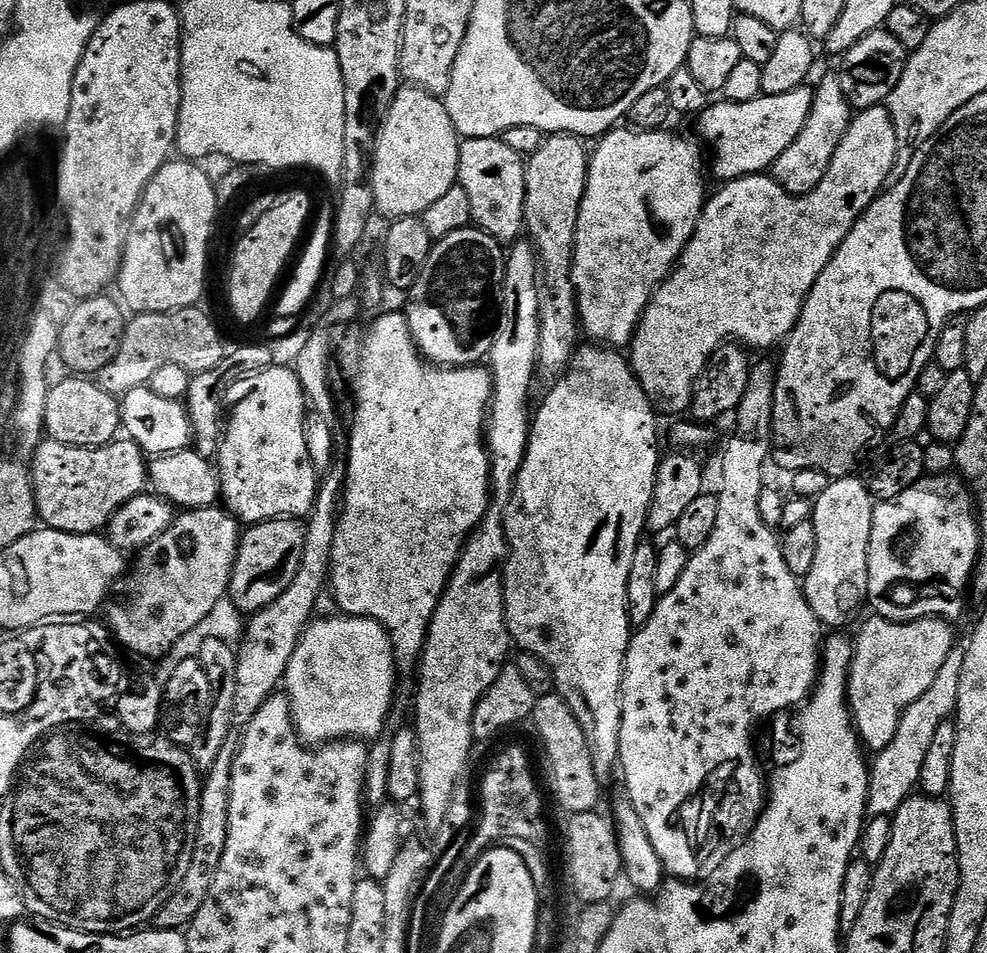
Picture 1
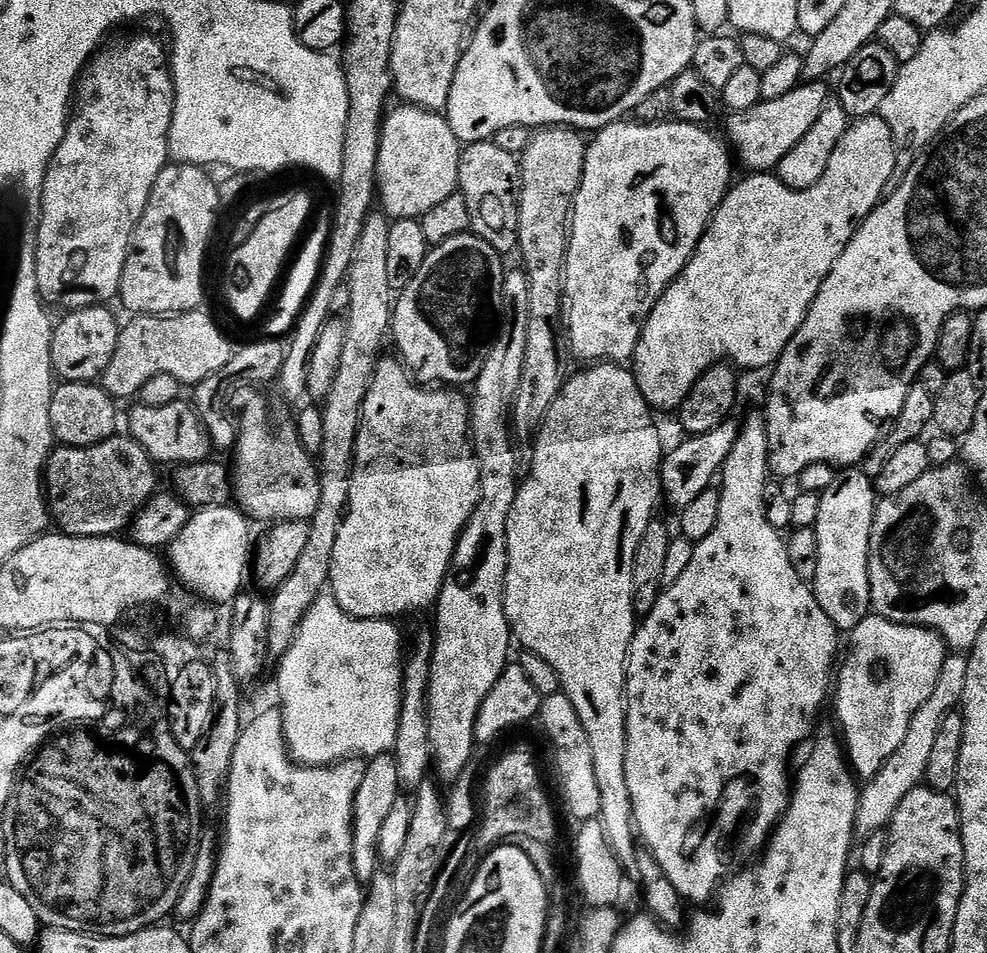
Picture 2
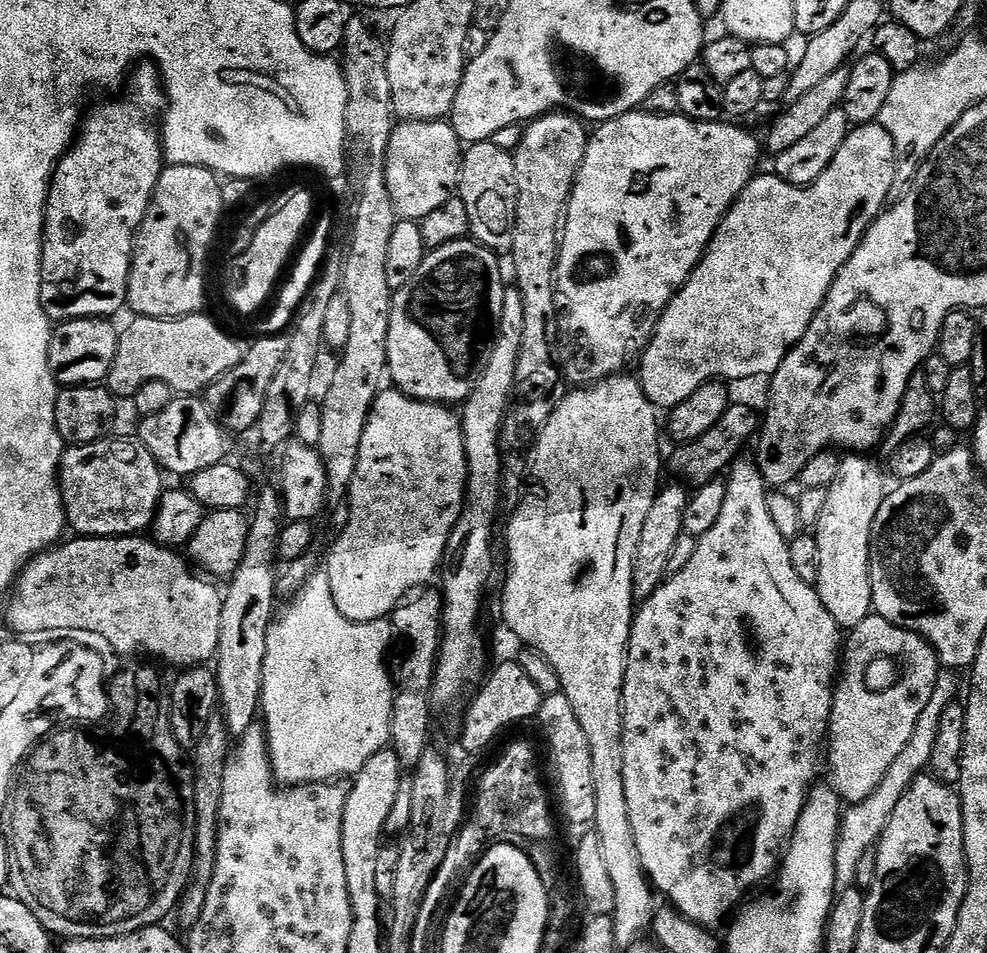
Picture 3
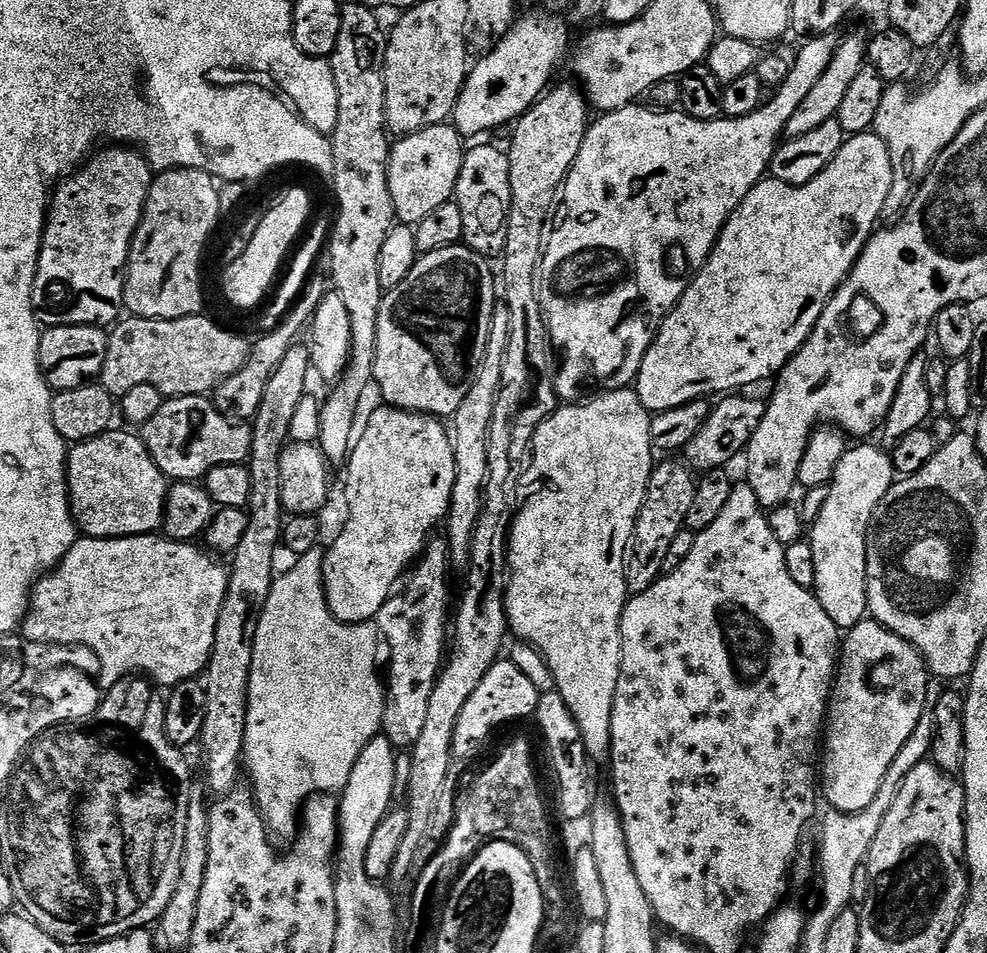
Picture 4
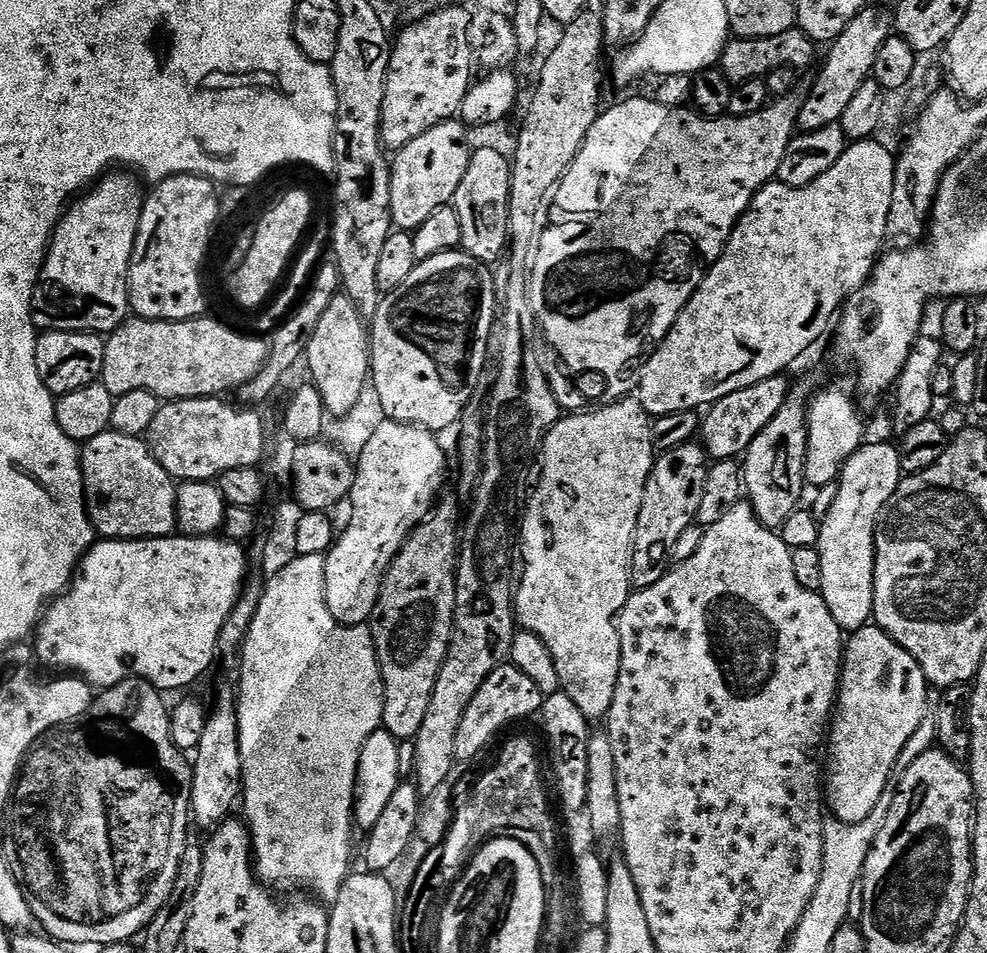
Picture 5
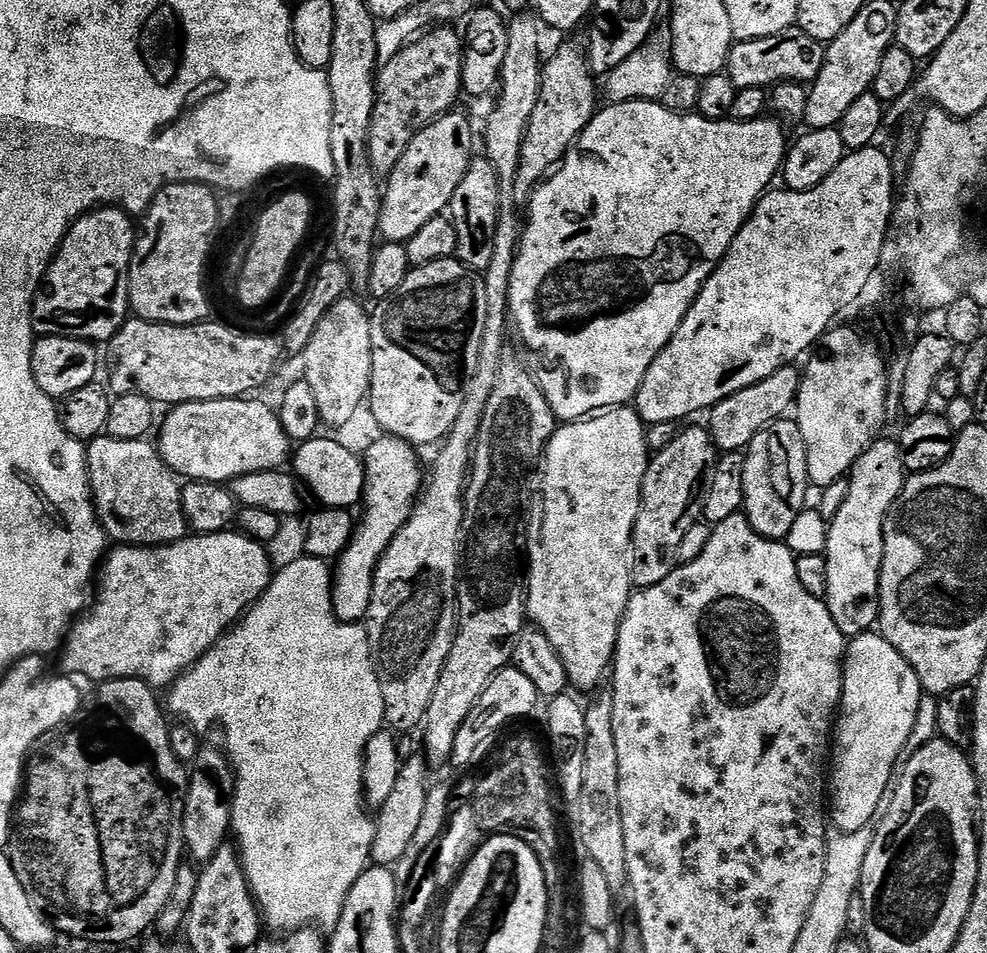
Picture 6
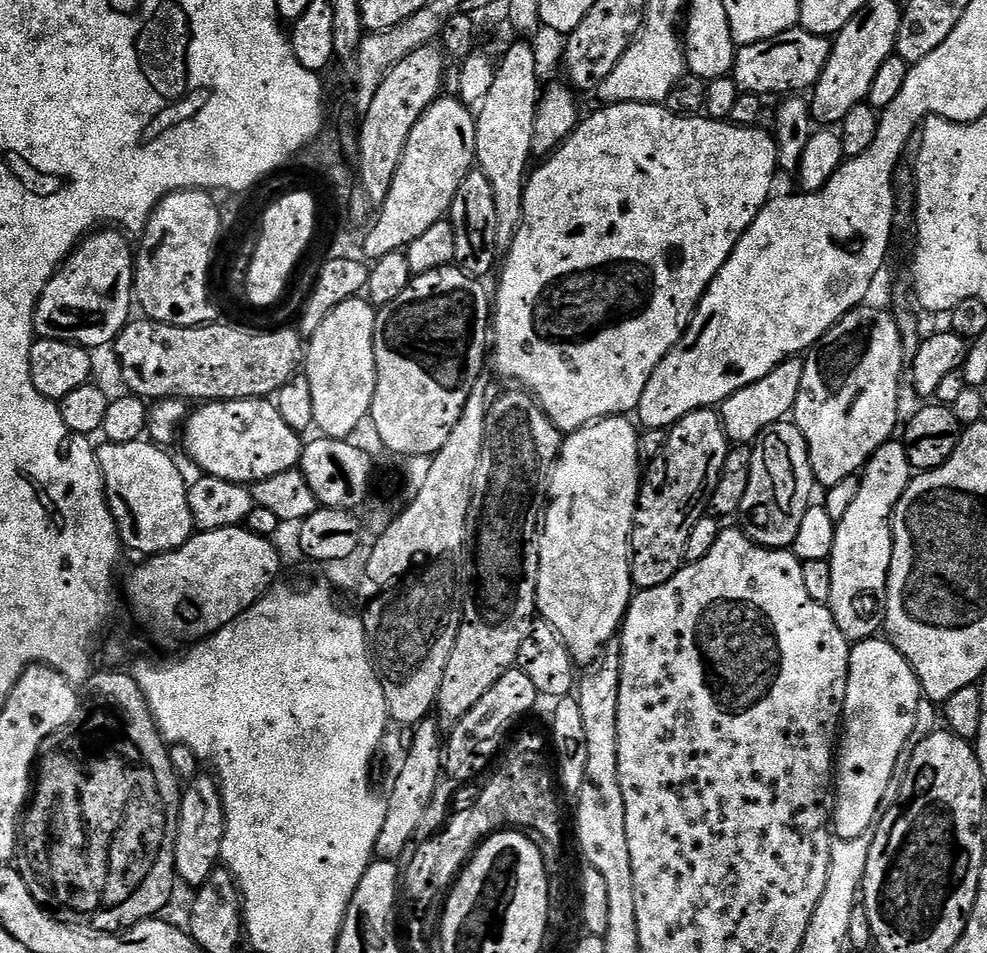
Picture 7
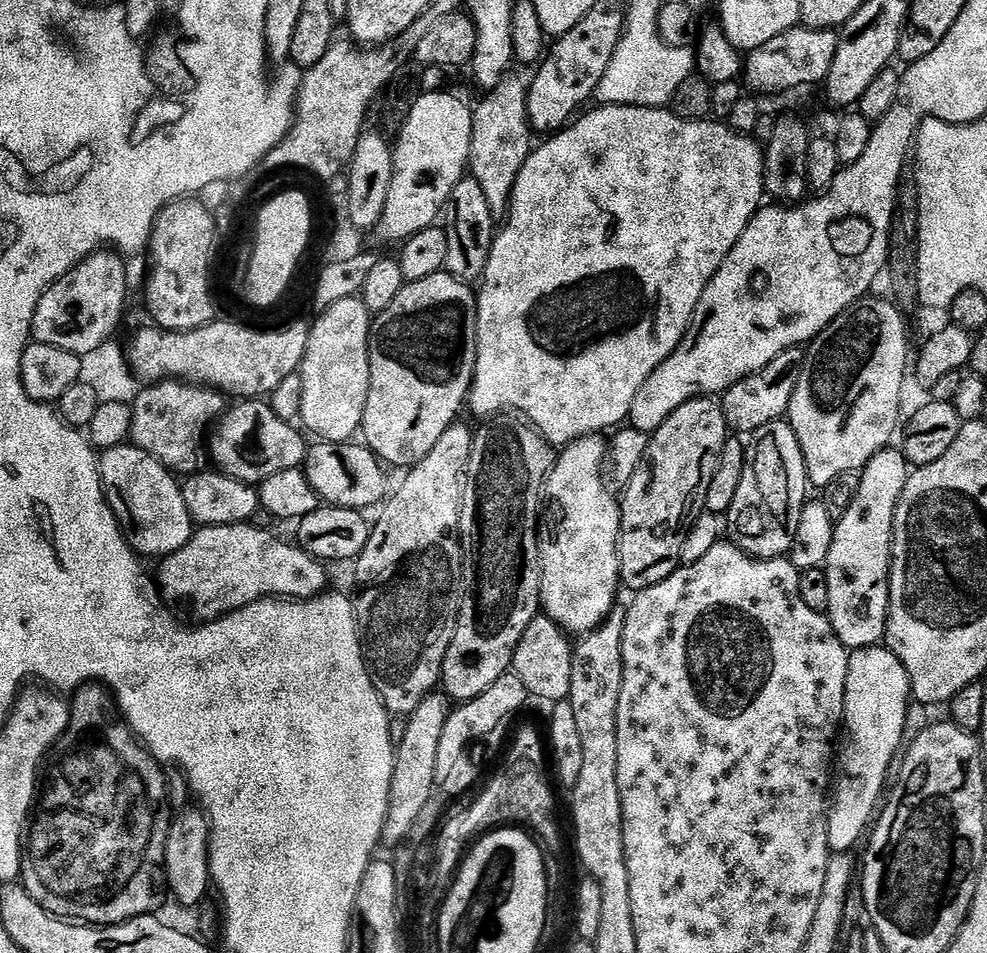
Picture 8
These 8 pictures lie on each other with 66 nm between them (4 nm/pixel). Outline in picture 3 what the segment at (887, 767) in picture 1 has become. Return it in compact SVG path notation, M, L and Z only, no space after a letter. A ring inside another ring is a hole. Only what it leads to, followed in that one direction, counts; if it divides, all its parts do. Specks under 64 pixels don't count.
M952 670L941 671L938 682L934 686L934 694L930 694L930 702L926 702L926 710L918 718L918 726L914 726L914 734L910 734L910 742L906 742L906 750L894 758L894 766L886 770L886 778L878 782L878 790L870 794L862 802L845 807L840 817L840 833L834 850L834 874L837 889L851 889L855 885L857 865L867 851L875 849L880 843L880 836L886 830L898 802L902 802L902 794L928 768L930 753L934 750L934 737L938 734L938 722L942 718L942 710L957 699L956 691L960 684L956 681L957 673Z

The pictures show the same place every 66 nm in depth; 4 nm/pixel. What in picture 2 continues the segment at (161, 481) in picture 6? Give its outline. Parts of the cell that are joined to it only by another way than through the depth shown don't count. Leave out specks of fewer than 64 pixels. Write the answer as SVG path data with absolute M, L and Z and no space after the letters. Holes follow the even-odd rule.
M117 434L89 448L60 446L48 457L46 499L51 519L59 531L70 536L116 536L131 525L132 517L152 499L158 488L154 461L138 441L123 435Z

